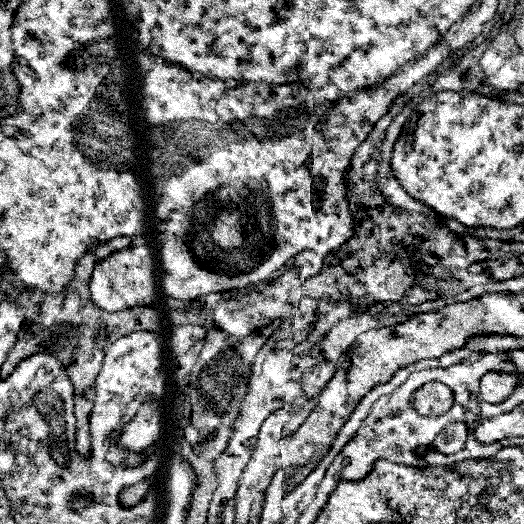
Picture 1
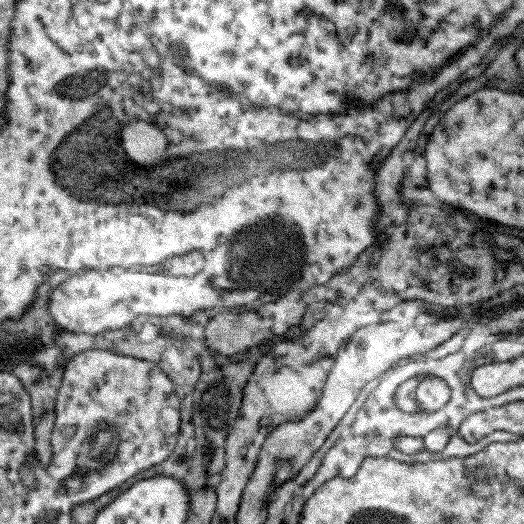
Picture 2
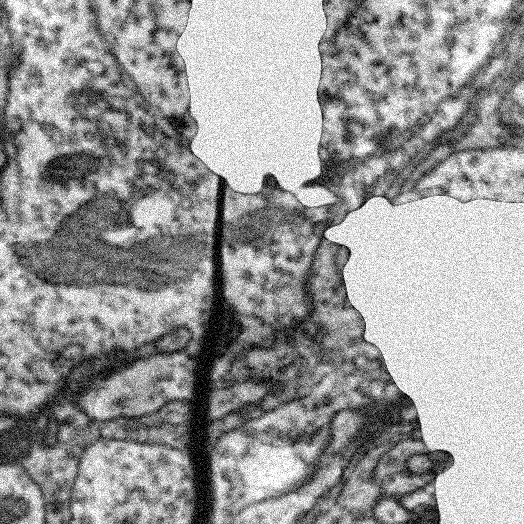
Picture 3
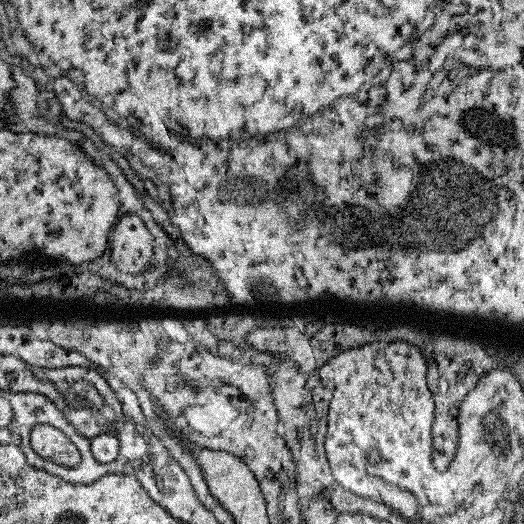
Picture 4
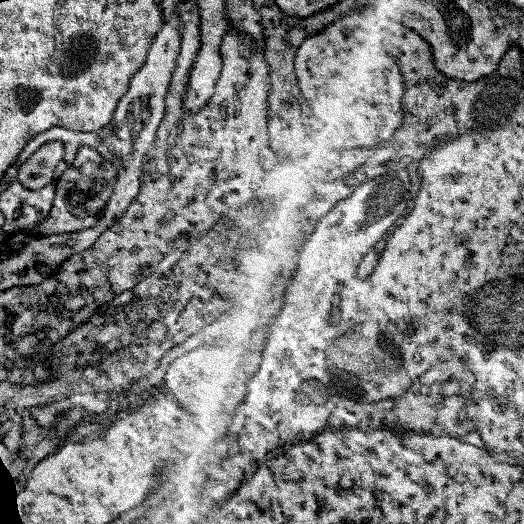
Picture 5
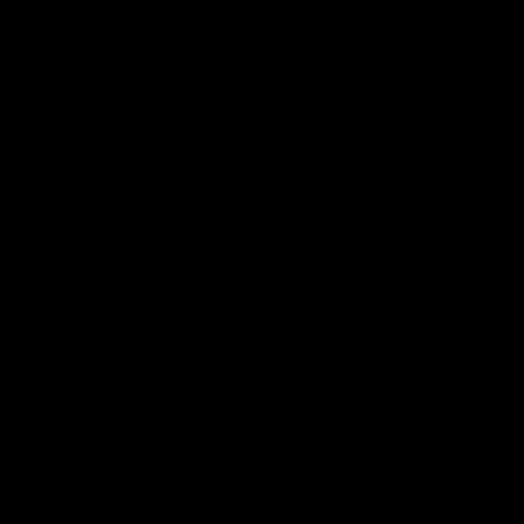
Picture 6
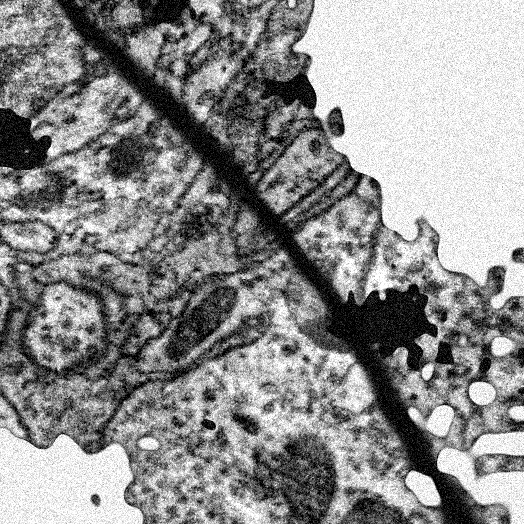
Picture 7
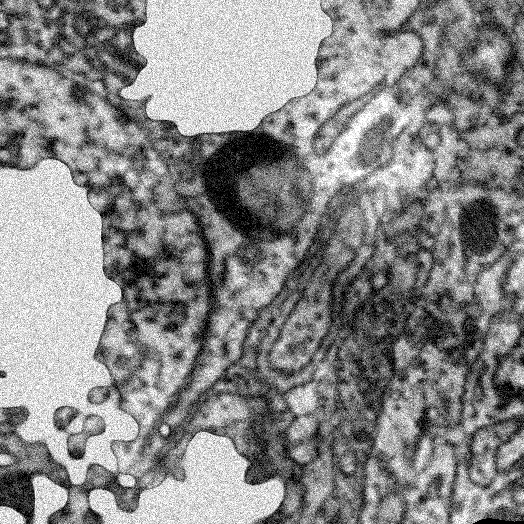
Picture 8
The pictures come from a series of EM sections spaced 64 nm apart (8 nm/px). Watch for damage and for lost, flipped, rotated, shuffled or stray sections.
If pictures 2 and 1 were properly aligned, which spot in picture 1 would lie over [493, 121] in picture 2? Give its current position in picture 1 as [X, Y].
[464, 121]

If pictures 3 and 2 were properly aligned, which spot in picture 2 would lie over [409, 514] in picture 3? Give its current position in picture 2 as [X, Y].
[419, 443]

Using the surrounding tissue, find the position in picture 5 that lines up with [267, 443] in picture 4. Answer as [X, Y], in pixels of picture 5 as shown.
[244, 108]

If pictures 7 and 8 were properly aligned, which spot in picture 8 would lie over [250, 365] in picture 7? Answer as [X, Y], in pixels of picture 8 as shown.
[320, 101]

